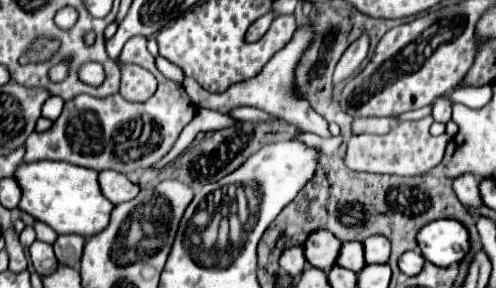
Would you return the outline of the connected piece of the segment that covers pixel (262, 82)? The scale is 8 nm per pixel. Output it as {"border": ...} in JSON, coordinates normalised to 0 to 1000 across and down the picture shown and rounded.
{"border":[[[617,90],[609,104],[597,104],[593,111],[593,132],[565,174],[548,194],[548,208],[532,229],[532,243],[500,278],[500,285],[484,285],[476,299],[464,299],[452,326],[419,326],[419,313],[411,313],[407,299],[399,299],[395,285],[387,285],[383,271],[375,271],[367,285],[375,326],[383,333],[383,347],[391,354],[391,368],[399,375],[423,375],[423,382],[435,382],[435,389],[448,389],[448,396],[460,396],[468,375],[476,368],[512,368],[512,375],[524,375],[540,396],[552,396],[552,403],[565,403],[589,431],[597,431],[601,444],[609,444],[613,458],[633,458],[649,479],[665,479],[665,458],[661,458],[661,424],[653,410],[645,410],[645,396],[637,396],[617,347],[601,340],[593,326],[593,306],[589,306],[589,271],[593,271],[593,236],[597,236],[597,215],[605,208],[605,188],[617,174],[621,146],[629,132],[629,97]]]}

